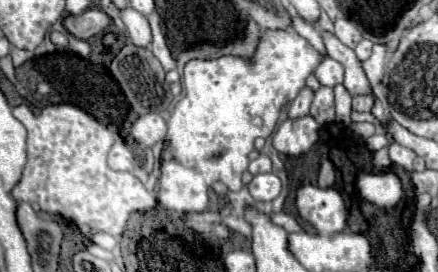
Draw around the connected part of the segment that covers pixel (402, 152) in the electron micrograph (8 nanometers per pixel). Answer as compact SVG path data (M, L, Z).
M390 144L390 160L398 166L402 166L404 170L412 172L412 162L416 158L416 152L410 148L404 148L400 144Z

